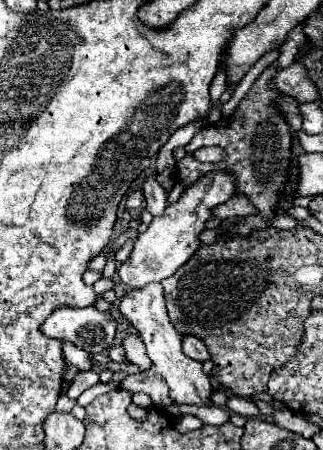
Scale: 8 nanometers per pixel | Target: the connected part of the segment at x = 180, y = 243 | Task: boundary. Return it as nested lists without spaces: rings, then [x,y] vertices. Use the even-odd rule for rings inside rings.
[[[209,173],[187,187],[177,203],[169,205],[161,217],[155,217],[145,233],[139,233],[129,259],[119,265],[121,281],[133,289],[141,289],[149,283],[161,283],[163,279],[171,277],[199,249],[197,235],[203,231],[205,221],[211,217],[211,209],[231,199],[233,193],[235,183],[227,173]]]

